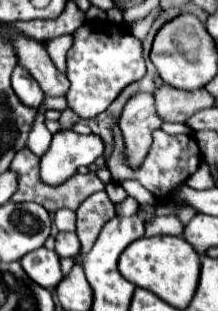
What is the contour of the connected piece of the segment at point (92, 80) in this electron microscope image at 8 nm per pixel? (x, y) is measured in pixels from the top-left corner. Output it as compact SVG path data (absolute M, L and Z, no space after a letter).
M85 21L73 33L73 45L67 51L67 71L69 91L65 95L69 109L73 109L81 119L91 119L105 111L113 99L133 81L145 75L145 59L141 41L123 27L109 21Z

